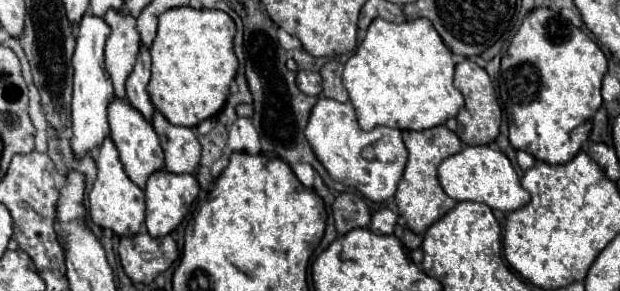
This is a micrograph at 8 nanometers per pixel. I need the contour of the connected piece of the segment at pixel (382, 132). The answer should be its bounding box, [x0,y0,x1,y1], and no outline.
[304,98,406,202]

